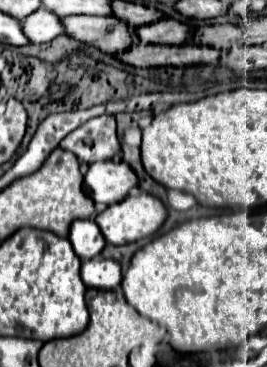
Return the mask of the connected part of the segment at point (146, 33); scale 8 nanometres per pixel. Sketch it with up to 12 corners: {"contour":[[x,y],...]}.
{"contour":[[162,18],[132,32],[146,44],[186,44],[190,26]]}

